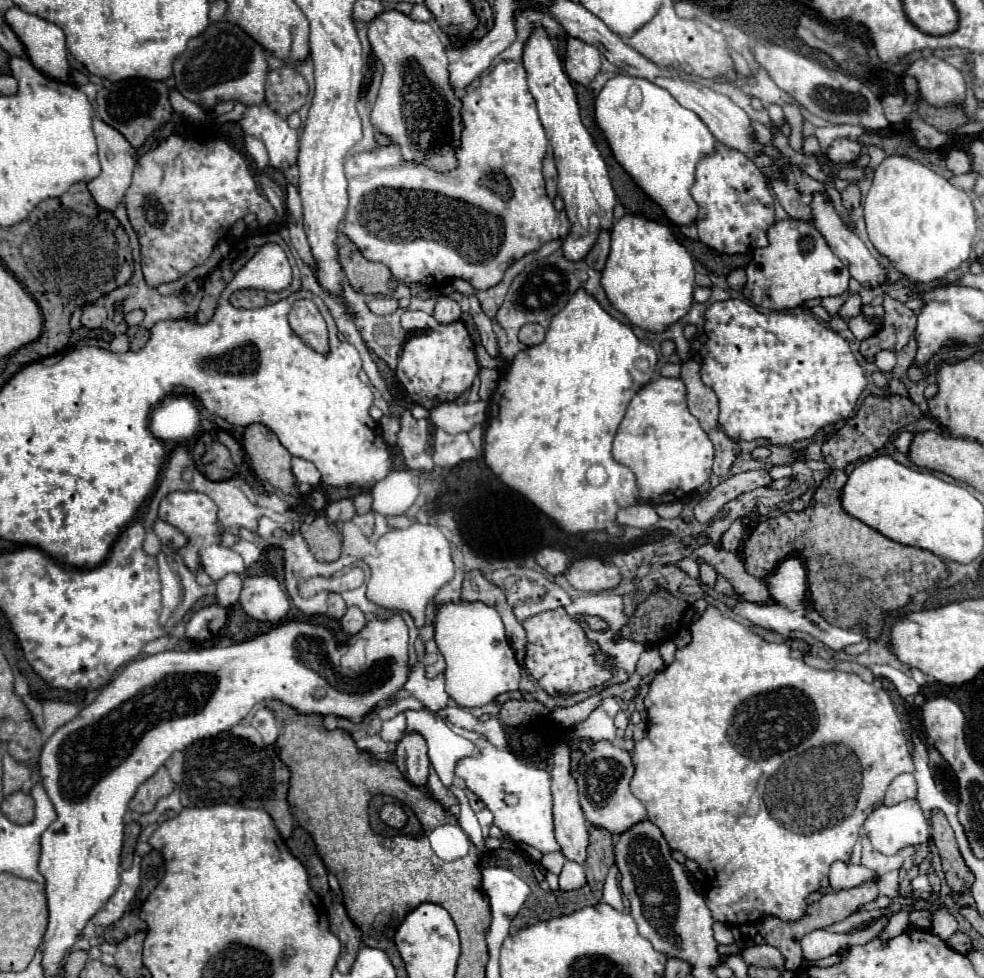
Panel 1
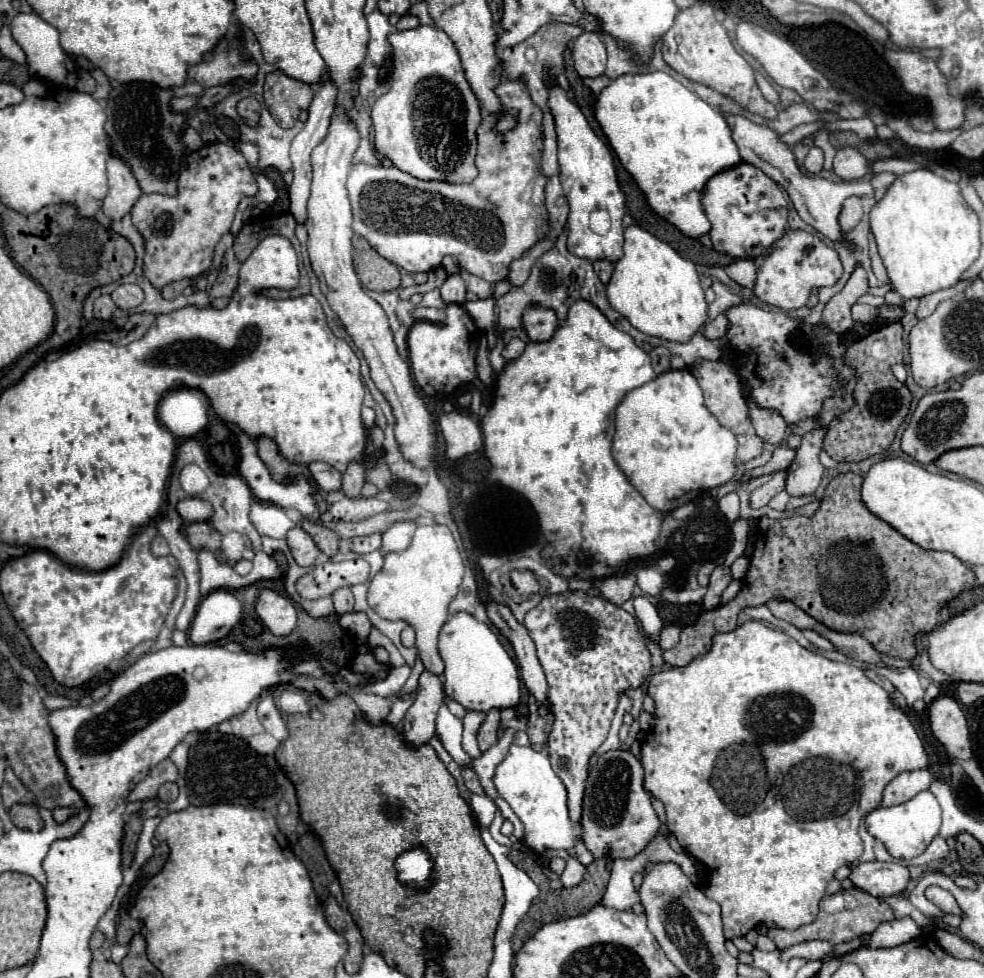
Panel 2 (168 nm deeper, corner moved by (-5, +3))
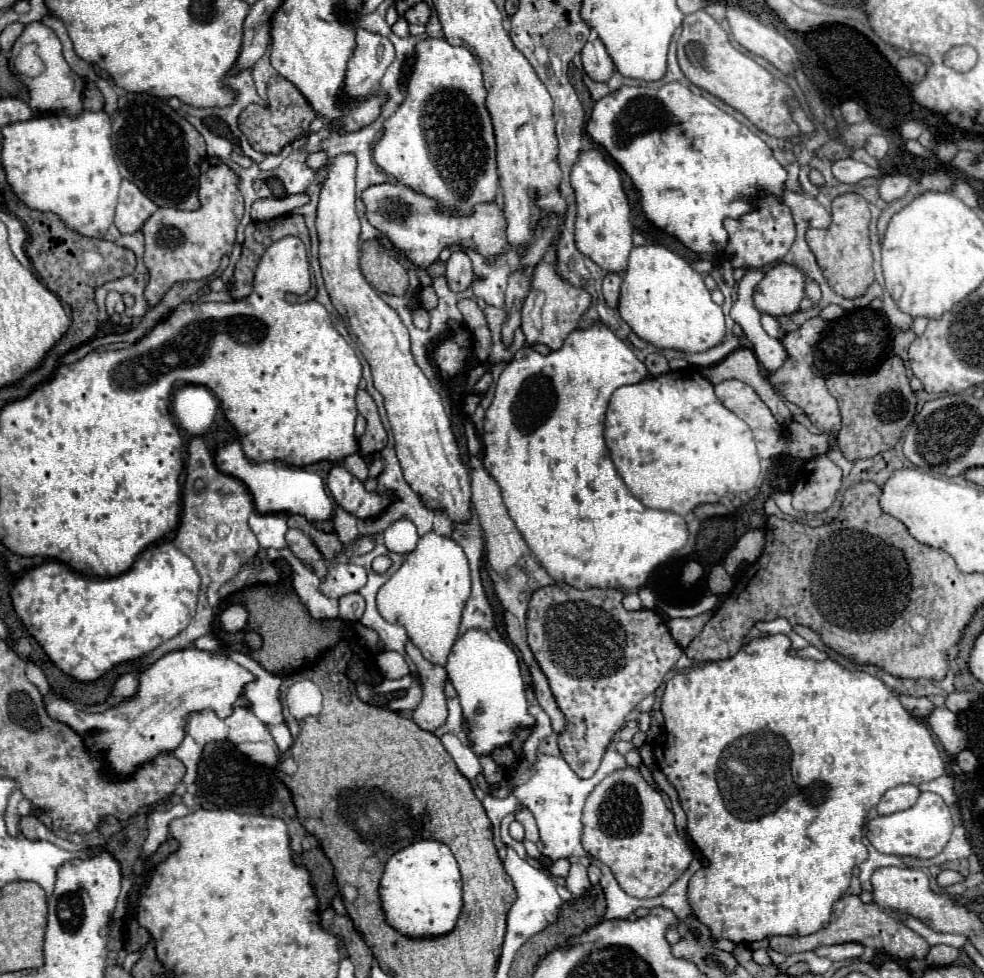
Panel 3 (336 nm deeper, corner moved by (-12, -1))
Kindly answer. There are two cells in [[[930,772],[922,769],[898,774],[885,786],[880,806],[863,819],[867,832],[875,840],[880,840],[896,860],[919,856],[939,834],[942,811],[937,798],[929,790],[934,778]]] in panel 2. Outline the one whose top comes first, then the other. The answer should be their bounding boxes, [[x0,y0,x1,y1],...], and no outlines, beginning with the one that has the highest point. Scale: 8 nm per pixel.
[[880,769,934,806],[863,790,942,860]]

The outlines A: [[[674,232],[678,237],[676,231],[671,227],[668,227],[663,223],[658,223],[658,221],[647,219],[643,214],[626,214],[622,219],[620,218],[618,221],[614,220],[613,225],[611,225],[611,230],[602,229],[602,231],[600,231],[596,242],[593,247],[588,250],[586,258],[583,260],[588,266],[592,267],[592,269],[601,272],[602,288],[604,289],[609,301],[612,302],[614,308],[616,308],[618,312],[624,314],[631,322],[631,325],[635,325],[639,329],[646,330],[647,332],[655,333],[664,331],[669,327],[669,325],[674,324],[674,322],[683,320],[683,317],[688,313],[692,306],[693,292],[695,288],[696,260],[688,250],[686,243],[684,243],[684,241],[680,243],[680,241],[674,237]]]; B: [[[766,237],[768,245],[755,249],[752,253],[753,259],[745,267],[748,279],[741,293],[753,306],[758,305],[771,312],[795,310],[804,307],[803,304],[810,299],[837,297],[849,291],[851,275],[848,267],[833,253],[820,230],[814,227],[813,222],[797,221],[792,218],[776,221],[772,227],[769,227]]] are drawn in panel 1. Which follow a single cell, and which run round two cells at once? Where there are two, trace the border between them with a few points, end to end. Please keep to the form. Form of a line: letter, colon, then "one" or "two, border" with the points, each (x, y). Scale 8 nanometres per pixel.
A: two, border (611, 230), (609, 252), (601, 272)
B: one

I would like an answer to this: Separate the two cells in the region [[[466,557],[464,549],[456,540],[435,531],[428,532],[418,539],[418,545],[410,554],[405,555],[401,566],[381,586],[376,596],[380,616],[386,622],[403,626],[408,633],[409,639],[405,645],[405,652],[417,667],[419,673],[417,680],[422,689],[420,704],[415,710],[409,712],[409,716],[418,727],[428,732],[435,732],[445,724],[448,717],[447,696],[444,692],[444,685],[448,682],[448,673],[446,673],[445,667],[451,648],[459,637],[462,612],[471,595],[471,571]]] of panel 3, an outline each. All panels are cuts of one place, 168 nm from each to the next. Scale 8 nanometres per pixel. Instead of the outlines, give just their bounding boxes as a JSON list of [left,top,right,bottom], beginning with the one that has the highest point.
[[376,532,471,667],[405,639,448,732]]

